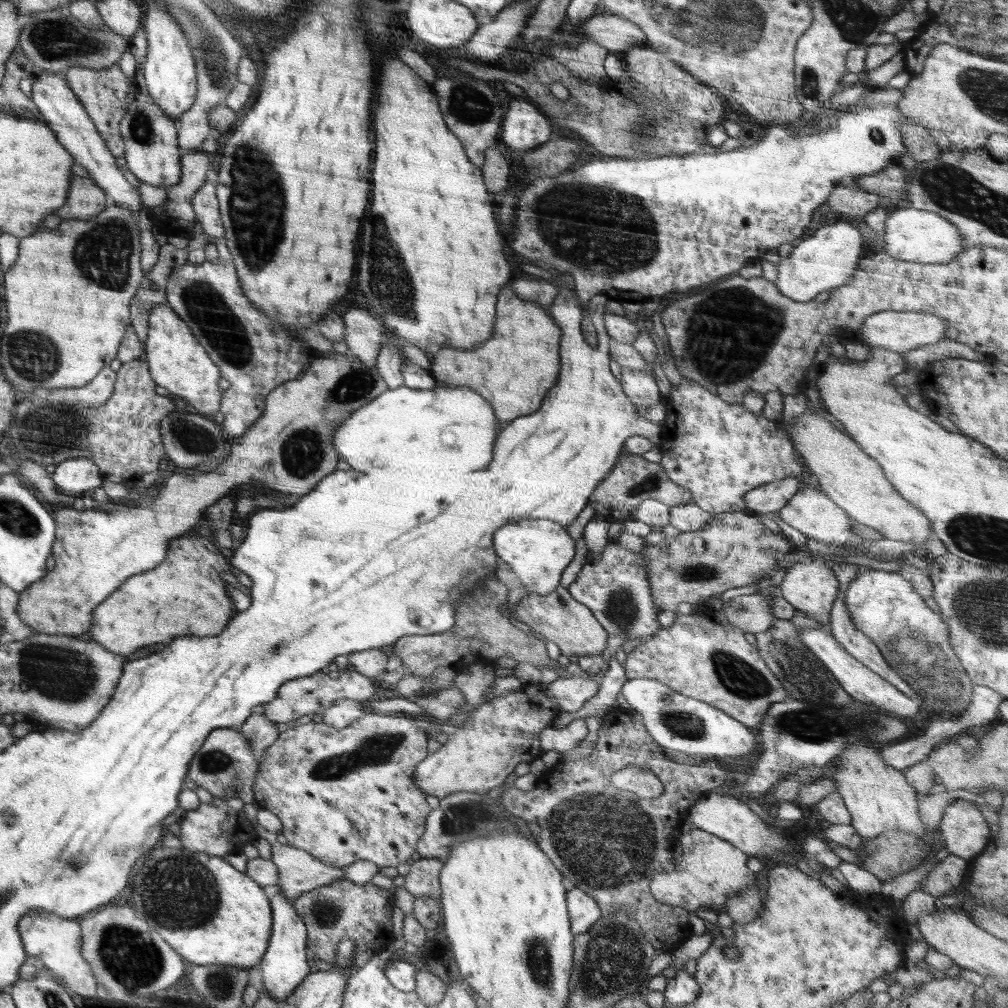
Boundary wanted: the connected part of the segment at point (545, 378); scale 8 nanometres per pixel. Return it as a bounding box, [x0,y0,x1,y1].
[431,286,564,431]

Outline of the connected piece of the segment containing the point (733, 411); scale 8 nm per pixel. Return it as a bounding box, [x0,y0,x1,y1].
[658,378,806,515]

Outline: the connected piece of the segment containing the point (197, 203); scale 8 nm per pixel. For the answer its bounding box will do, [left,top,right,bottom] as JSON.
[192,168,224,238]

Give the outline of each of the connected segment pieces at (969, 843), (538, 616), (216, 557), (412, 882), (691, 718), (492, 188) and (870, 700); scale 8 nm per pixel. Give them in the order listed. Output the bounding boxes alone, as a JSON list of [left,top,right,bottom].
[[939,798,992,860],[514,585,607,658],[90,539,238,656],[403,857,444,901],[620,679,759,758],[481,136,511,195],[799,628,920,719]]

